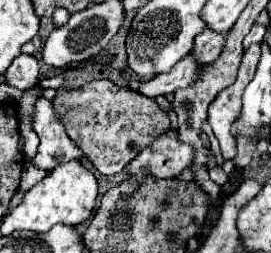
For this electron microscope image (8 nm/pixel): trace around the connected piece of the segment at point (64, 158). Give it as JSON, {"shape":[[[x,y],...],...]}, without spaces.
{"shape":[[[39,98],[35,104],[35,132],[39,134],[39,150],[31,162],[47,172],[51,168],[69,162],[79,160],[83,152],[73,144],[73,140],[65,132],[65,124],[61,122],[61,116],[55,112],[55,106],[47,98]]]}

